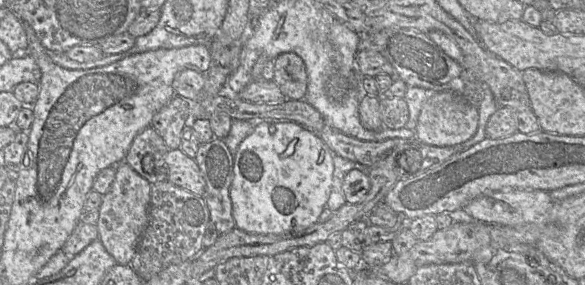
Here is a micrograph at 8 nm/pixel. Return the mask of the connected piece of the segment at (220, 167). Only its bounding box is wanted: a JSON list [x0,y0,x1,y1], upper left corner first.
[195,137,236,235]

